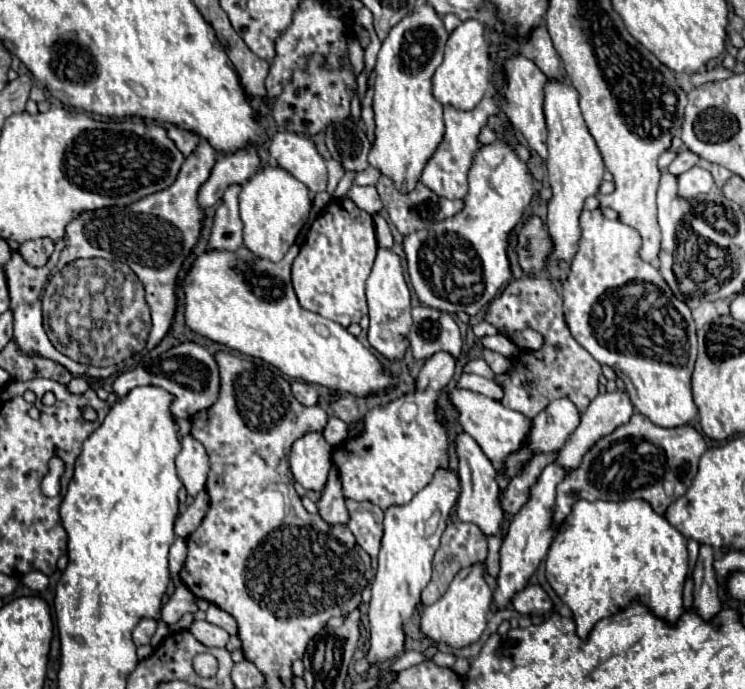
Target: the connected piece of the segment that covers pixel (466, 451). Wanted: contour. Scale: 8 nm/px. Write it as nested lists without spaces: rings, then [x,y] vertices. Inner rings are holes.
[[[460,432],[456,438],[454,438],[454,444],[456,444],[456,454],[458,454],[458,474],[460,474],[460,482],[462,482],[462,492],[460,492],[460,498],[458,498],[458,518],[462,522],[474,522],[480,526],[480,530],[488,536],[488,558],[486,558],[486,570],[490,576],[497,578],[498,572],[500,572],[500,546],[502,546],[502,538],[506,534],[506,528],[508,528],[508,522],[510,522],[510,516],[506,514],[504,516],[504,510],[498,502],[498,496],[500,496],[500,490],[498,490],[498,482],[496,482],[496,468],[492,466],[492,462],[488,460],[488,456],[482,452],[482,448],[476,444],[476,440],[466,434],[466,432]]]

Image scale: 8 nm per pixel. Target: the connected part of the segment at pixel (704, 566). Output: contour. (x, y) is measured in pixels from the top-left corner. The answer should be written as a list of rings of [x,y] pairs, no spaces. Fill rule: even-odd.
[[[700,544],[700,554],[698,554],[698,562],[692,578],[694,578],[694,608],[704,620],[710,620],[722,608],[712,546]]]

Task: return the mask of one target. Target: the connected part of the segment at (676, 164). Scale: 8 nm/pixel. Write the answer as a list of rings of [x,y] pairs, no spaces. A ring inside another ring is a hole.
[[[680,150],[678,156],[674,158],[674,162],[668,166],[668,172],[672,172],[674,176],[680,176],[682,172],[686,172],[688,168],[692,168],[696,162],[700,160],[698,154],[692,154],[692,150]]]

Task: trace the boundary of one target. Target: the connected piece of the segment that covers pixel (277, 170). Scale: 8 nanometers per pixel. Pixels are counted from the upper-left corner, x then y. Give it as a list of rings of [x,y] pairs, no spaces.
[[[266,166],[256,172],[240,192],[240,214],[244,222],[244,246],[260,258],[278,262],[294,244],[310,212],[308,188],[280,166]]]

